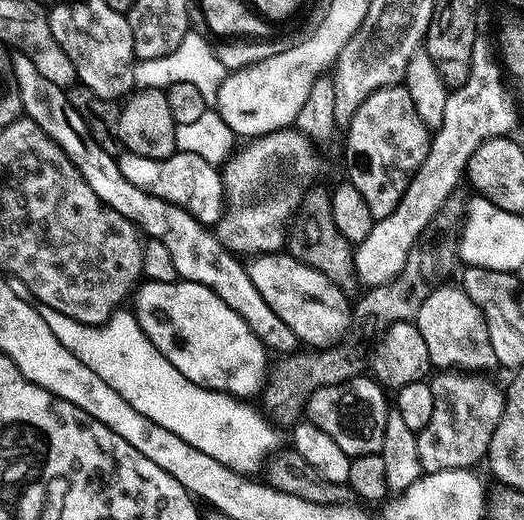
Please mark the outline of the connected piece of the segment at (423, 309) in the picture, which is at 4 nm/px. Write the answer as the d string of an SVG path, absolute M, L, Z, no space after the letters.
M443 285L437 287L418 307L416 326L424 341L424 349L434 369L470 369L478 359L478 354L488 347L486 324L482 322L482 313L468 297L461 286Z

